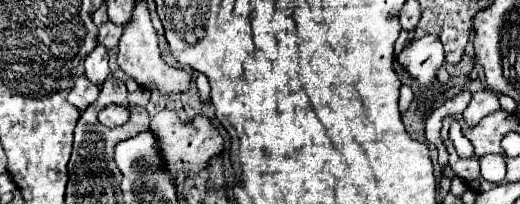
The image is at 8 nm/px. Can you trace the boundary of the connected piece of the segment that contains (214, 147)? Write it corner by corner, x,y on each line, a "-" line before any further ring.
163,110
151,120
151,134
155,134
159,142
159,154
163,158
165,170
171,174
173,180
183,178
197,178
201,170
207,168
209,160
223,150
223,138
213,128
213,124
205,116
195,116
191,123
185,123
177,117
174,111

